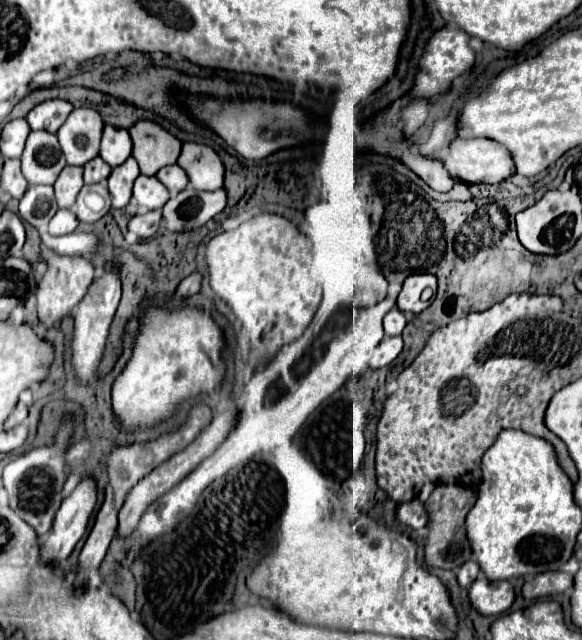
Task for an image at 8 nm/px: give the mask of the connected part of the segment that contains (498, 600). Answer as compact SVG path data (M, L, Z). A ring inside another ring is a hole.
M479 577L467 587L467 597L481 615L499 615L511 607L515 591L509 581L493 583L485 577Z

